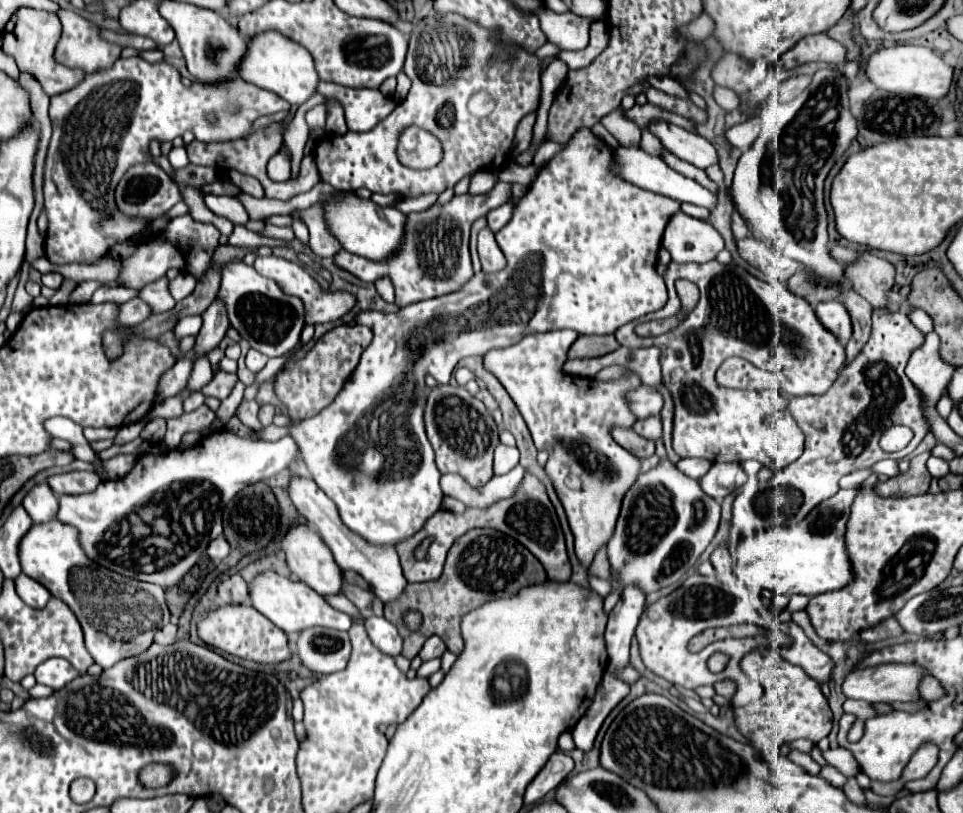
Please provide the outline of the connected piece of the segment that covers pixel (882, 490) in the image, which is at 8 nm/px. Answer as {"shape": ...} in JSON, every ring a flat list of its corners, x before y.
{"shape":[[917,455,915,459,911,459,909,471,891,477,885,483,877,483,875,491,881,497,911,497,911,495,923,495,929,491,929,483,931,483,931,475,925,467,929,455]]}

